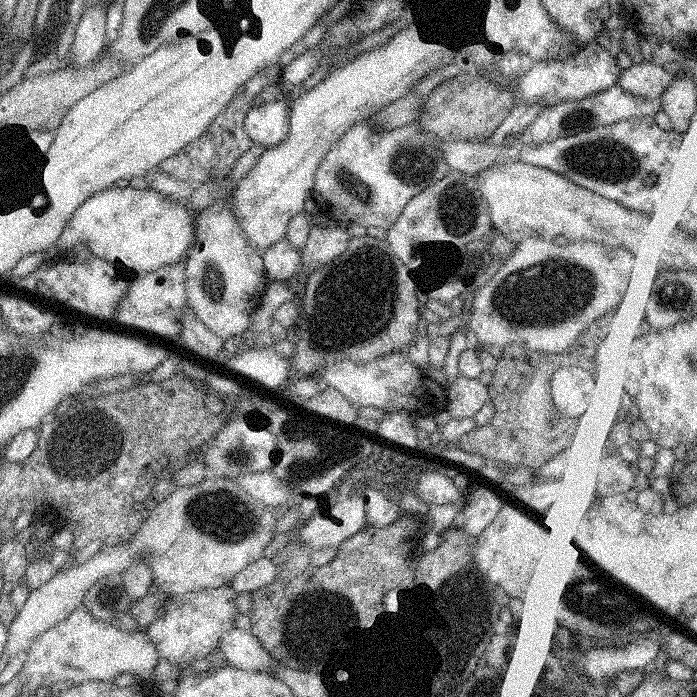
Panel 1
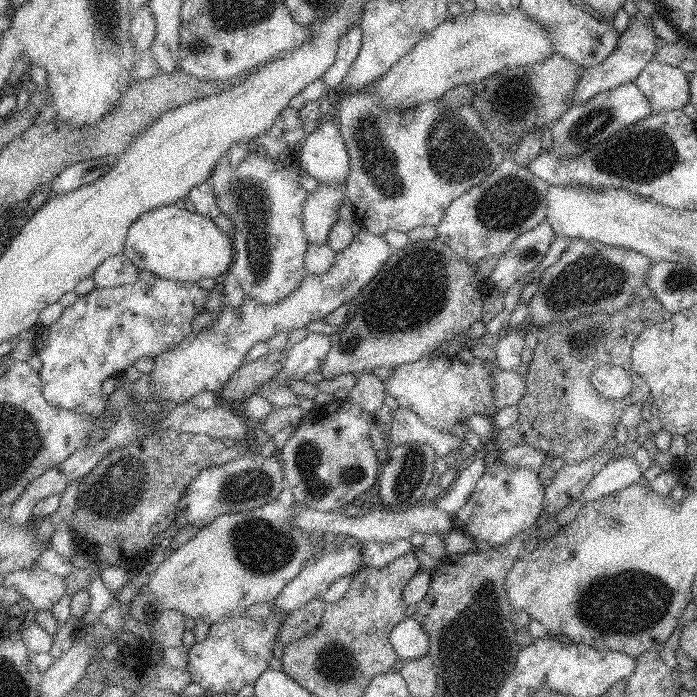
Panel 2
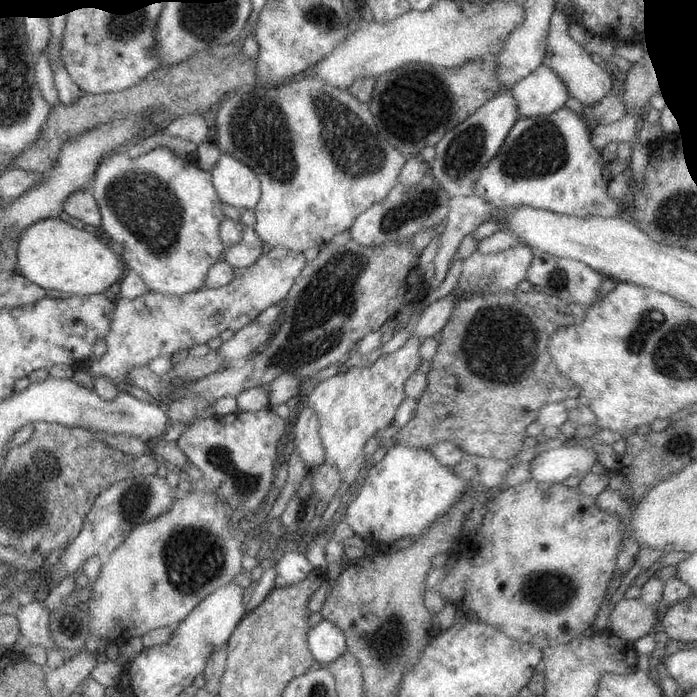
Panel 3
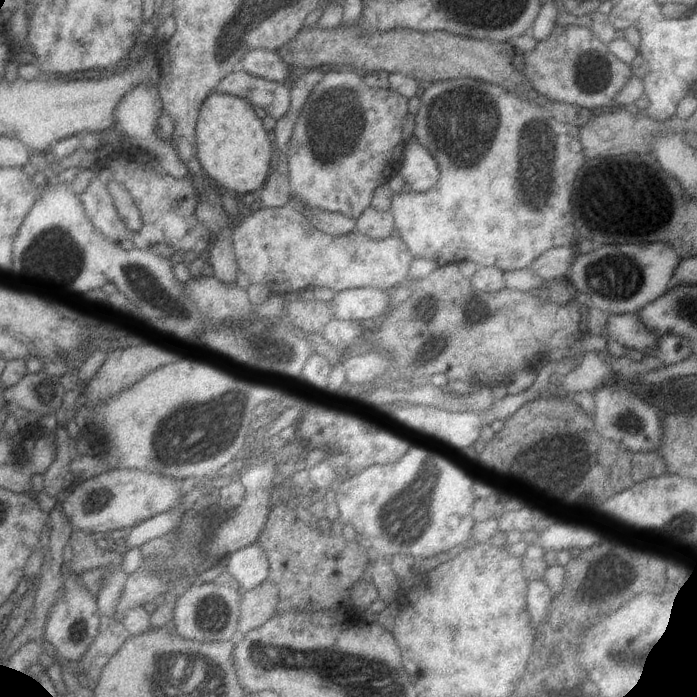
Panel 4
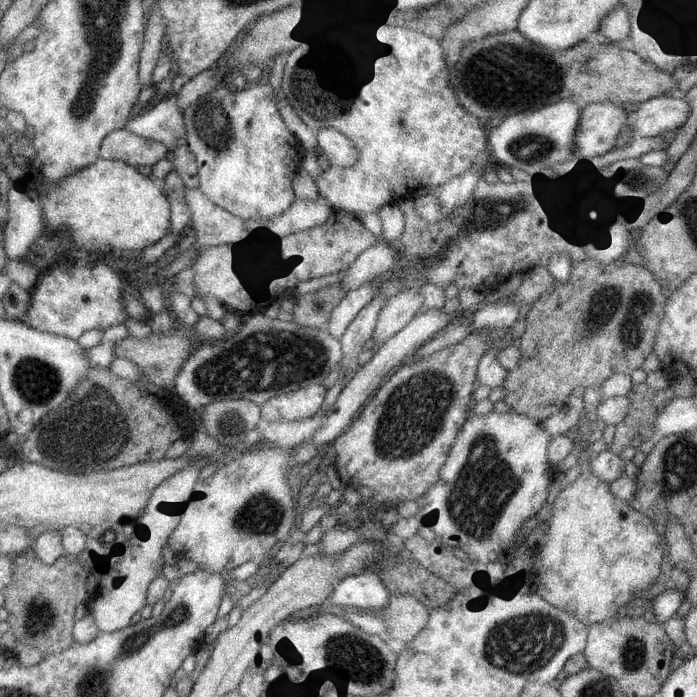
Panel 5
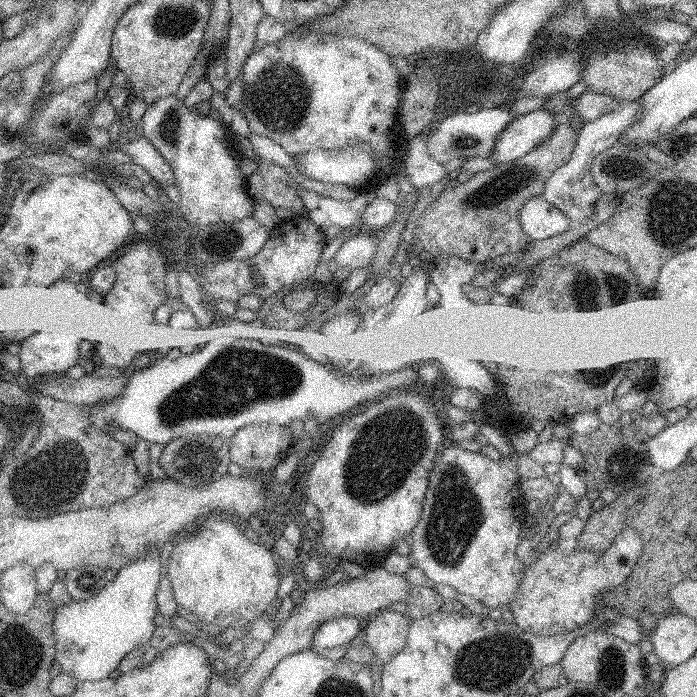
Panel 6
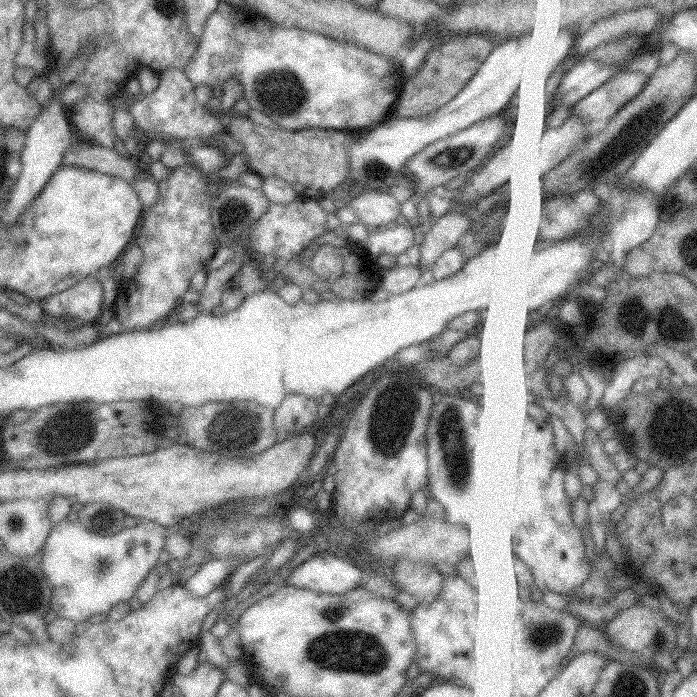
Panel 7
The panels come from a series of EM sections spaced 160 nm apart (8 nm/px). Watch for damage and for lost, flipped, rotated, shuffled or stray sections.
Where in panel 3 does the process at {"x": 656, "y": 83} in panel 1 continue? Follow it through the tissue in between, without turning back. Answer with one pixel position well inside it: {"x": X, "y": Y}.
{"x": 541, "y": 93}

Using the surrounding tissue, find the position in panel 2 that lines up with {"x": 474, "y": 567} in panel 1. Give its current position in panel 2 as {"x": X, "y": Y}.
{"x": 489, "y": 603}

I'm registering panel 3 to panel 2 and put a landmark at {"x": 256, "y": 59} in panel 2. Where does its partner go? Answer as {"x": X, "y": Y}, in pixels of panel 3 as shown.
{"x": 144, "y": 79}

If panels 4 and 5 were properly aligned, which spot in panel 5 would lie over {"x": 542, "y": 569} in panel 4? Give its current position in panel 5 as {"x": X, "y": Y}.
{"x": 630, "y": 469}

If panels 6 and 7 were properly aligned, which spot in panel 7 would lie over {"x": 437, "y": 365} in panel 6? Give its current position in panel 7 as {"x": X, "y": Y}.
{"x": 436, "y": 321}

